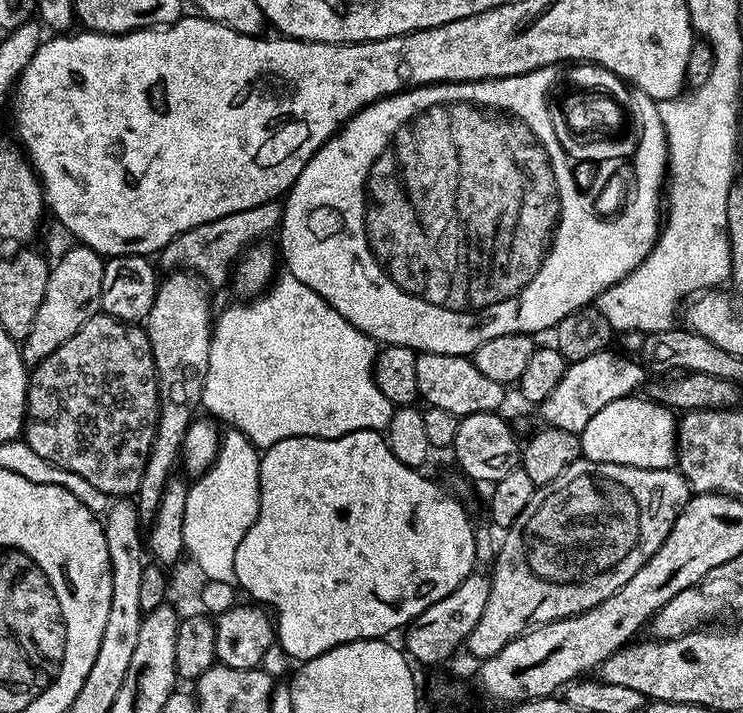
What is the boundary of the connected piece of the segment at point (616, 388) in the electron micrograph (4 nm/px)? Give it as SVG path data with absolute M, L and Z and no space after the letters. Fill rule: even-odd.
M612 351L590 354L590 358L569 363L562 382L558 382L558 386L554 386L554 392L538 406L538 412L544 419L541 421L545 425L579 434L586 422L590 422L590 418L594 418L594 414L602 410L602 406L610 406L610 402L618 398L633 395L637 391L636 387L645 383L646 369L643 364L631 355Z

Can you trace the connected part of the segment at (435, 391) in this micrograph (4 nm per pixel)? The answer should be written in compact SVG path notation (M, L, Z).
M421 352L417 355L416 361L419 399L425 400L425 405L438 410L450 410L450 414L459 417L483 412L500 412L503 409L505 385L486 378L486 374L478 371L478 366L474 366L469 357Z

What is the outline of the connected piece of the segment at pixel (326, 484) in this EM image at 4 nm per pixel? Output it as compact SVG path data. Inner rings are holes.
M358 430L333 440L313 436L286 438L263 449L260 457L260 513L254 526L246 530L246 538L238 542L238 554L234 554L235 583L243 591L245 588L253 596L249 596L253 601L267 606L274 613L278 646L293 661L303 662L318 658L318 654L326 654L332 648L355 640L378 640L391 637L391 632L399 633L412 623L415 616L422 614L426 606L434 606L434 602L446 598L446 594L450 594L450 590L459 586L477 567L478 533L472 529L472 520L468 517L467 510L446 489L439 488L424 474L423 471L398 462L387 439L381 433L370 430Z

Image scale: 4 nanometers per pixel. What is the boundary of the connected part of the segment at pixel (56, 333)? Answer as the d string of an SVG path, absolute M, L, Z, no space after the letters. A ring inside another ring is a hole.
M77 246L49 267L46 295L42 298L42 306L38 306L34 326L22 344L25 364L35 366L50 358L66 338L74 338L80 327L100 312L104 262L105 257L93 248Z

